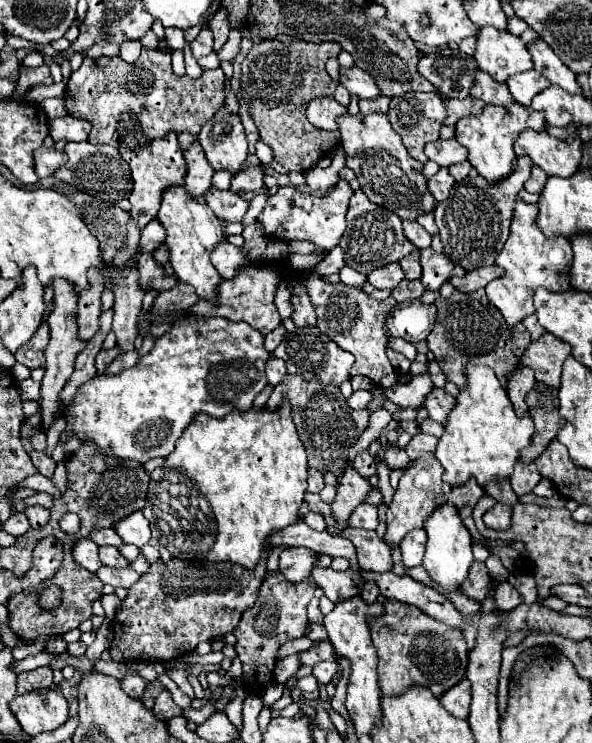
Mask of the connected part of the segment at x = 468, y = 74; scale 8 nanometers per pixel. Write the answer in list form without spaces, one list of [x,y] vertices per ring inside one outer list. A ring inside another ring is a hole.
[[[443,48],[419,60],[417,70],[447,98],[469,96],[475,84],[477,60],[461,50]]]

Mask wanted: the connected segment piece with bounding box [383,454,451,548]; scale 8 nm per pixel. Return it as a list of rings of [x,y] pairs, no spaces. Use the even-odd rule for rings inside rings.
[[[433,454],[417,458],[413,466],[403,474],[403,478],[399,480],[399,488],[393,496],[393,504],[387,510],[387,532],[383,536],[385,544],[397,548],[399,542],[405,538],[405,534],[409,534],[415,528],[423,528],[425,518],[429,518],[429,514],[433,514],[435,510],[435,498],[445,496],[451,490],[451,486],[445,484],[441,476],[443,476],[443,468]]]

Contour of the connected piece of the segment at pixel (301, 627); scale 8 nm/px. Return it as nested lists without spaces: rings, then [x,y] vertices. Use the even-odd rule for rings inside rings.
[[[279,572],[269,574],[265,578],[263,586],[259,588],[255,606],[249,608],[249,612],[245,612],[245,616],[241,616],[241,622],[233,632],[237,636],[235,652],[243,662],[241,684],[247,692],[263,694],[275,682],[273,670],[277,668],[277,662],[279,662],[279,648],[289,640],[297,640],[297,638],[305,636],[305,630],[309,624],[305,608],[307,608],[309,600],[313,598],[315,588],[317,588],[317,584],[313,584],[313,578],[307,578],[299,584],[291,584]]]

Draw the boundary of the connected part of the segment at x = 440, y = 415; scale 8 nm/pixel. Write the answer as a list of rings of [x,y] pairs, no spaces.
[[[433,388],[423,406],[427,408],[429,418],[433,418],[433,420],[439,422],[439,424],[445,424],[445,420],[447,420],[447,416],[449,416],[449,412],[453,410],[453,404],[455,404],[455,402],[457,402],[457,400],[455,400],[453,396],[449,396],[443,388]]]

